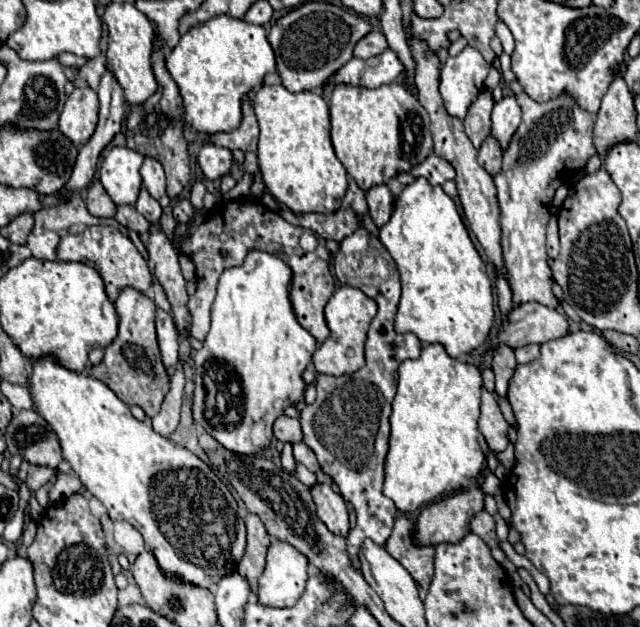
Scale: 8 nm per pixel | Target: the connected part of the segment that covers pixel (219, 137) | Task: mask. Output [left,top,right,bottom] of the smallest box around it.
[207,98,259,152]

